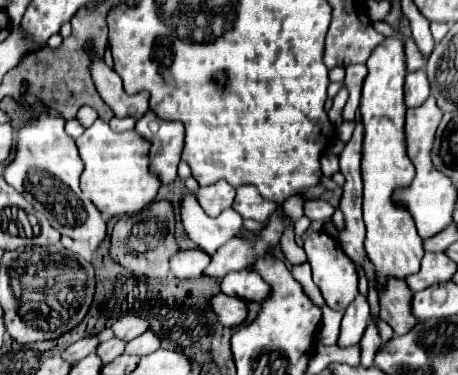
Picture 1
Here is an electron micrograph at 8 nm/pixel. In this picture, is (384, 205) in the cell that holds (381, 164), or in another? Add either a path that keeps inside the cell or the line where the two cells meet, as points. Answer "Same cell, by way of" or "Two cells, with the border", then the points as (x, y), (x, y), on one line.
Same cell, by way of (379, 185)

